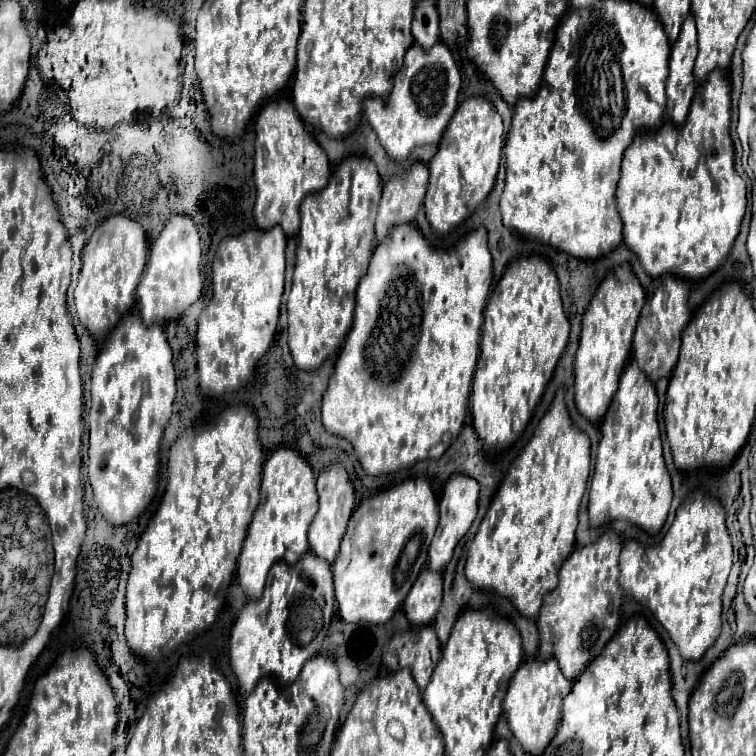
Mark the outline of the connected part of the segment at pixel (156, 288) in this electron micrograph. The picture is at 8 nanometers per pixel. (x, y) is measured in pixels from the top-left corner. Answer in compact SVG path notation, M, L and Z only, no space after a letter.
M172 214L160 236L150 244L150 258L138 284L138 304L144 324L180 318L184 310L200 298L204 286L200 256L200 234L194 222L186 214Z

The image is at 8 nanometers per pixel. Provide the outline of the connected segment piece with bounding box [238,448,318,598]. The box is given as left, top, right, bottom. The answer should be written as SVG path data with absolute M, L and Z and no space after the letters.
M278 448L262 468L260 504L248 526L248 534L238 556L238 580L250 598L260 598L268 570L274 562L298 562L308 552L306 530L318 510L316 474L310 464L292 448Z

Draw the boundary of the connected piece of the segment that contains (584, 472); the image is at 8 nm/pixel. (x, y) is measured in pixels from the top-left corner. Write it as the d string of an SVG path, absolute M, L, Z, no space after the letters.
M560 388L530 442L510 464L470 544L468 582L510 598L522 616L536 618L544 596L556 588L560 564L574 550L578 508L588 476L590 438L572 422Z

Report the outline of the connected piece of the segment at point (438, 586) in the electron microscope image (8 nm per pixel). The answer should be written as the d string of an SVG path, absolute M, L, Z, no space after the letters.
M424 568L404 600L406 616L414 626L432 624L440 608L440 602L442 602L442 574Z

